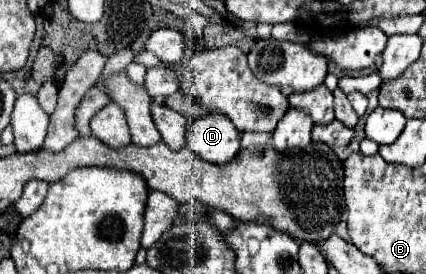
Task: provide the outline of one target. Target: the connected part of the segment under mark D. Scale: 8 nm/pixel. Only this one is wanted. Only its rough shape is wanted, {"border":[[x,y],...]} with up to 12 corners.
{"border":[[222,113],[190,123],[190,149],[210,163],[240,151],[240,131]]}

